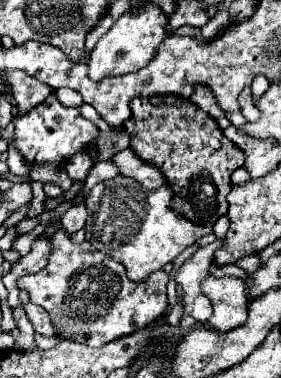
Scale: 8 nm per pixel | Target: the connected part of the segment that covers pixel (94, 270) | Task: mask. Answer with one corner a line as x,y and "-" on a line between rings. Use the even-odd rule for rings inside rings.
61,229
53,235
53,251
45,269
33,275
25,275
17,281
19,289
29,293
31,303
43,307
53,327
73,341
89,347
101,347
119,337
131,335
163,315
167,307
167,283
169,275
157,271
143,283
135,283
127,277
125,267
113,261
109,255
89,251
89,243
75,245
71,237

